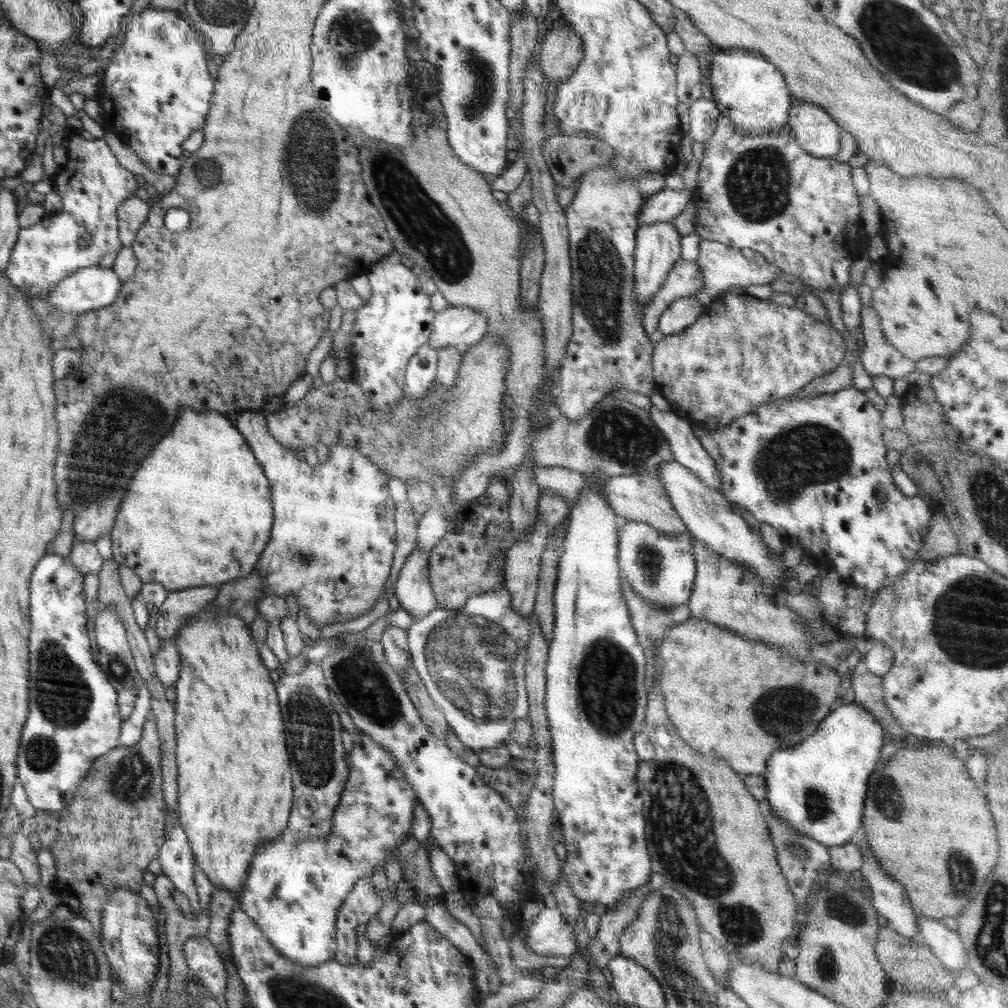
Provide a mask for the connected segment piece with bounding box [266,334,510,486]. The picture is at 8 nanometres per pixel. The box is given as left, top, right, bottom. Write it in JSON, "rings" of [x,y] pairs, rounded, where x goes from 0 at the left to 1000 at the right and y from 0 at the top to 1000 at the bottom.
{"rings":[[[482,331],[477,341],[471,340],[458,346],[458,360],[452,381],[446,387],[440,387],[431,379],[419,399],[399,395],[393,403],[387,403],[383,407],[371,407],[369,401],[363,397],[355,379],[349,375],[341,377],[334,374],[327,381],[320,381],[315,385],[310,384],[302,395],[284,402],[281,408],[265,410],[264,423],[274,438],[290,446],[300,446],[302,440],[311,442],[313,446],[315,438],[319,438],[325,444],[329,444],[333,439],[343,439],[369,455],[377,463],[377,467],[383,470],[383,476],[393,473],[403,480],[403,477],[413,475],[429,482],[431,479],[429,469],[435,467],[438,473],[451,478],[454,471],[468,459],[468,455],[472,455],[472,451],[478,448],[492,448],[501,442],[498,394],[503,384],[501,372],[504,354],[506,351],[504,345],[500,343],[500,337]]]}

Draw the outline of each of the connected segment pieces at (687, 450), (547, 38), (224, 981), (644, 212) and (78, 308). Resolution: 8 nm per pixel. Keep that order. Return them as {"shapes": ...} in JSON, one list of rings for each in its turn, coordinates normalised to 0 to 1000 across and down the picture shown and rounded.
{"shapes":[[[[643,403],[641,408],[645,410],[649,422],[659,430],[661,438],[665,439],[668,456],[688,468],[698,480],[712,487],[716,477],[710,465],[710,457],[702,451],[702,447],[688,432],[687,420],[665,408],[657,409],[649,403]]],[[[544,26],[537,36],[536,65],[543,79],[556,81],[571,69],[578,58],[577,37],[562,26]]],[[[204,929],[188,931],[183,937],[182,943],[187,960],[200,972],[205,983],[222,988],[226,976],[226,963],[208,933]]],[[[683,187],[661,188],[648,192],[633,212],[633,224],[655,219],[667,219],[688,198],[688,189]]],[[[79,266],[56,281],[44,297],[56,310],[78,313],[107,305],[117,295],[121,281],[110,266]]]]}

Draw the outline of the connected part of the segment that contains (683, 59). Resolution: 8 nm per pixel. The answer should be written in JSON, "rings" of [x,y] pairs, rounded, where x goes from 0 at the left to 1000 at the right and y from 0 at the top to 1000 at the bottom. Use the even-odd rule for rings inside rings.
{"rings":[[[679,51],[671,63],[671,95],[674,101],[687,103],[696,96],[694,65],[690,54]]]}

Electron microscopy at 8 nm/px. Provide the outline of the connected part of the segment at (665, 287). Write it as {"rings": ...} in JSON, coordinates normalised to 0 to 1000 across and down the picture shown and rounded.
{"rings":[[[676,257],[667,264],[660,278],[646,300],[642,302],[637,315],[637,324],[643,330],[647,341],[651,341],[655,335],[656,330],[652,321],[661,306],[672,297],[688,294],[698,283],[691,261]]]}

